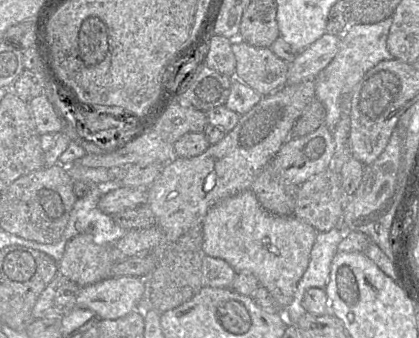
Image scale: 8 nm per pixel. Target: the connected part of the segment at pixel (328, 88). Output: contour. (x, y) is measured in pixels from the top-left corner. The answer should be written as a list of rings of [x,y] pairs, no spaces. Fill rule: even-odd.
[[[392,16],[373,24],[350,23],[340,36],[340,46],[332,61],[314,78],[315,96],[325,107],[324,124],[334,131],[343,113],[350,115],[351,98],[355,86],[379,62],[395,59],[387,48]]]

